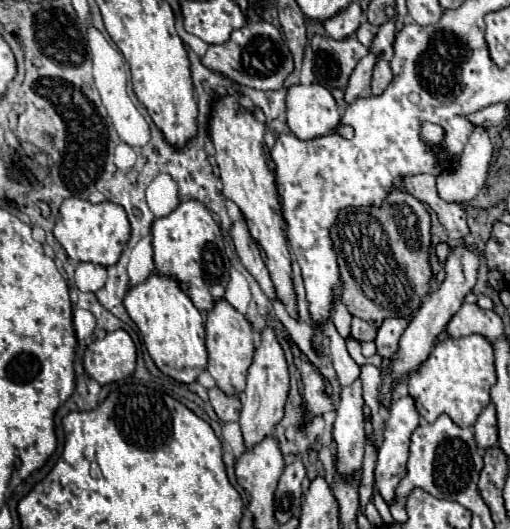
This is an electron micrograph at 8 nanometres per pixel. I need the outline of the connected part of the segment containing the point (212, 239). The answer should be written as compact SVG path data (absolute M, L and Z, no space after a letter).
M182 201L170 215L156 219L152 225L152 245L158 273L174 273L198 309L210 309L218 297L224 297L228 283L220 275L228 269L228 259L224 261L224 239L210 211L200 201Z

